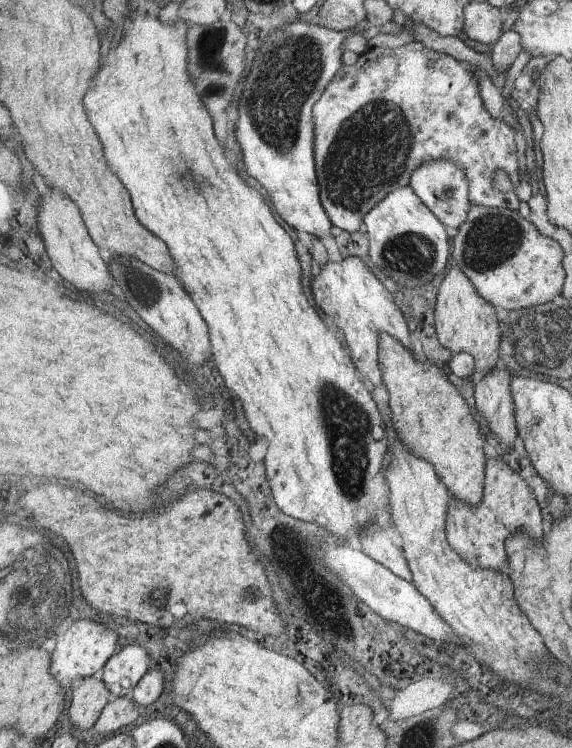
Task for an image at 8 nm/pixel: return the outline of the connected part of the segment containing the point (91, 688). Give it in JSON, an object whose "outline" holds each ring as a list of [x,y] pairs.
{"outline":[[[100,675],[80,679],[79,686],[72,692],[68,708],[70,722],[80,730],[94,728],[111,699],[111,690]]]}

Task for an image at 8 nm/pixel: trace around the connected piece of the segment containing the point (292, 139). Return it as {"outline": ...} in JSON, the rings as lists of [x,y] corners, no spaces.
{"outline":[[[298,19],[281,26],[279,32],[275,32],[265,42],[259,56],[250,62],[239,99],[239,116],[235,122],[235,136],[239,138],[237,141],[249,175],[265,188],[278,214],[291,227],[308,230],[317,237],[329,237],[334,224],[321,200],[321,186],[316,168],[314,107],[337,72],[344,66],[341,56],[345,51],[341,49],[341,44],[352,34],[355,33],[351,30],[339,32],[320,23],[308,24]]]}

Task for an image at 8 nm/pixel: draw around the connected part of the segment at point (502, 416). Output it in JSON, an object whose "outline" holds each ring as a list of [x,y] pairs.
{"outline":[[[501,363],[479,380],[475,390],[478,412],[488,421],[488,428],[497,436],[501,445],[511,446],[517,440],[517,416],[513,392],[513,376]]]}

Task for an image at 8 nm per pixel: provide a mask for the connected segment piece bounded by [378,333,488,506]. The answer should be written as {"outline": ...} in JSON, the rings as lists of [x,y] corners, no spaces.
{"outline":[[[391,334],[379,336],[378,364],[381,379],[387,386],[393,427],[405,446],[431,462],[449,488],[454,501],[477,506],[484,499],[486,466],[484,428],[471,416],[471,408],[459,393],[459,388],[447,378],[441,366],[433,360],[416,360],[405,344]]]}

